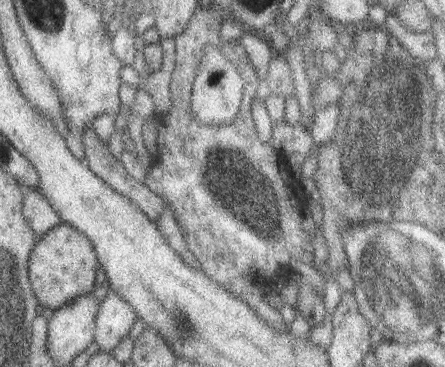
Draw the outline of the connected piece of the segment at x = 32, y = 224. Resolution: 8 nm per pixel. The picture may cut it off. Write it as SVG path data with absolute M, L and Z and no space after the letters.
M36 189L23 193L21 214L35 240L58 224L56 212Z

